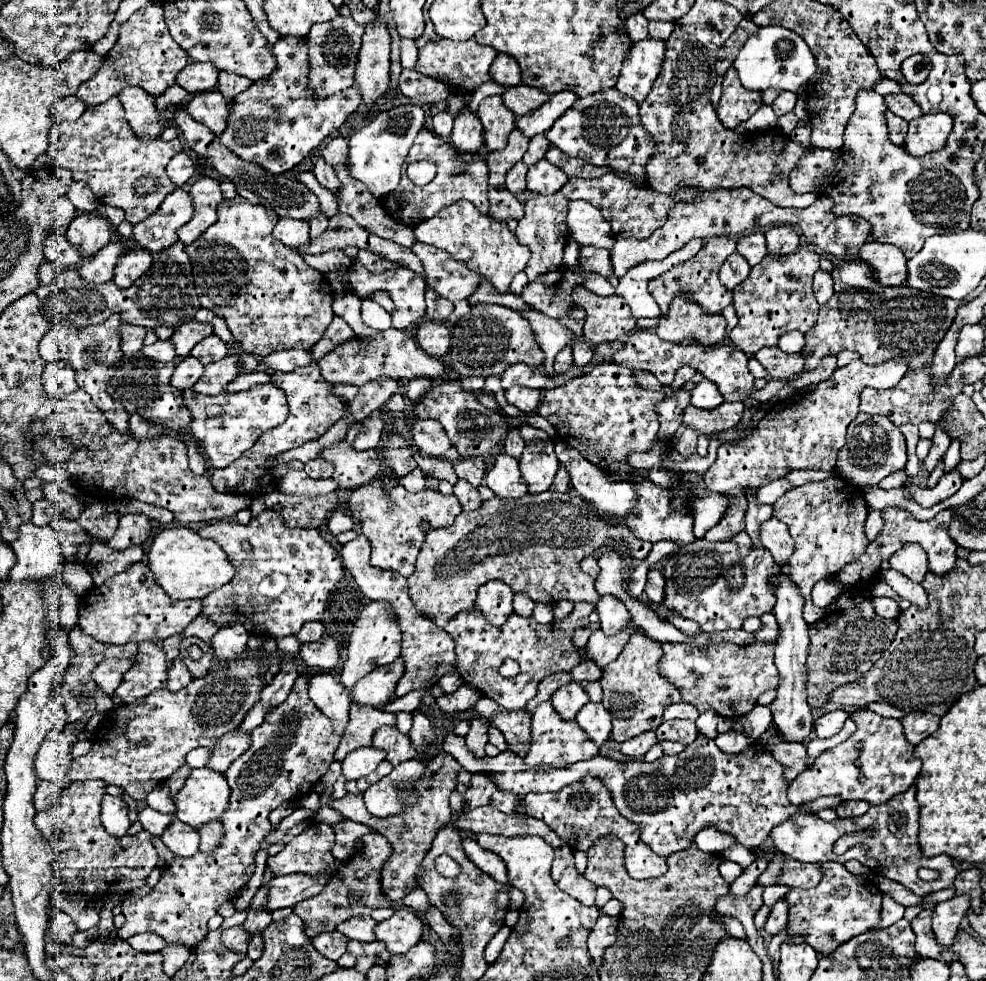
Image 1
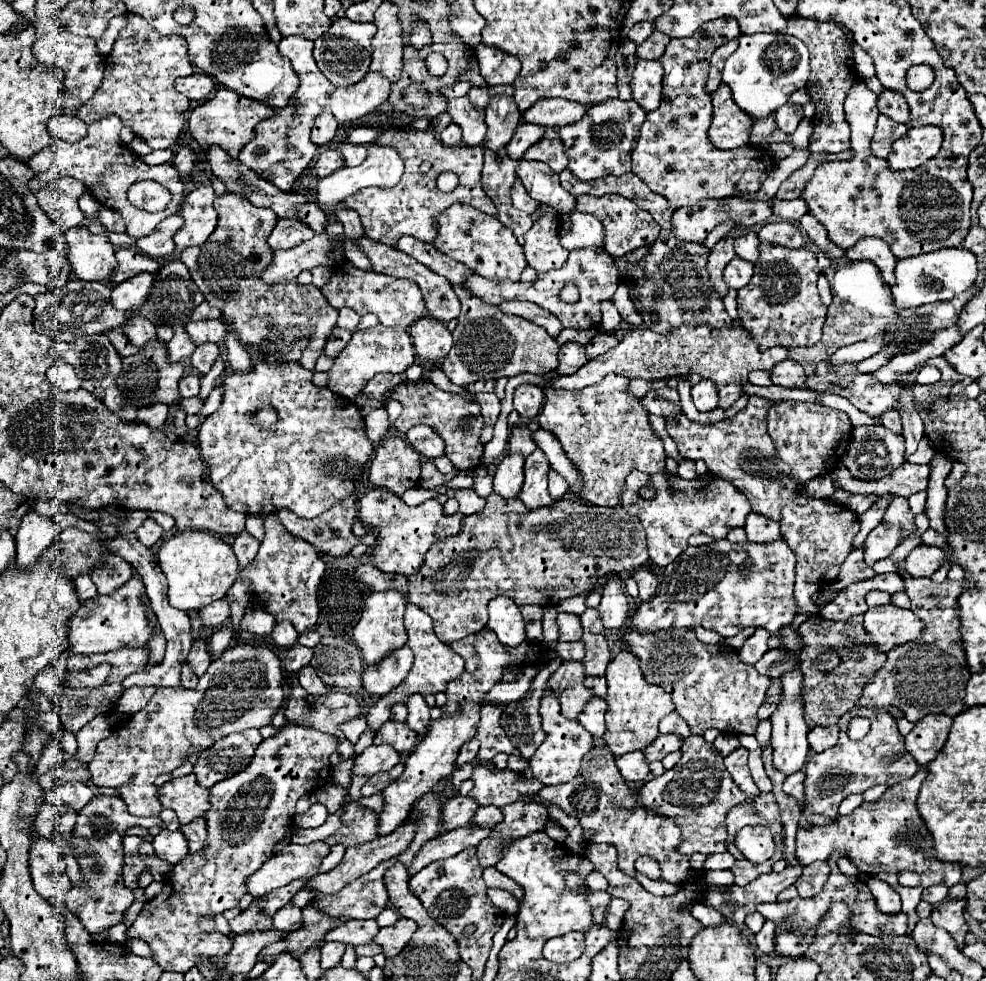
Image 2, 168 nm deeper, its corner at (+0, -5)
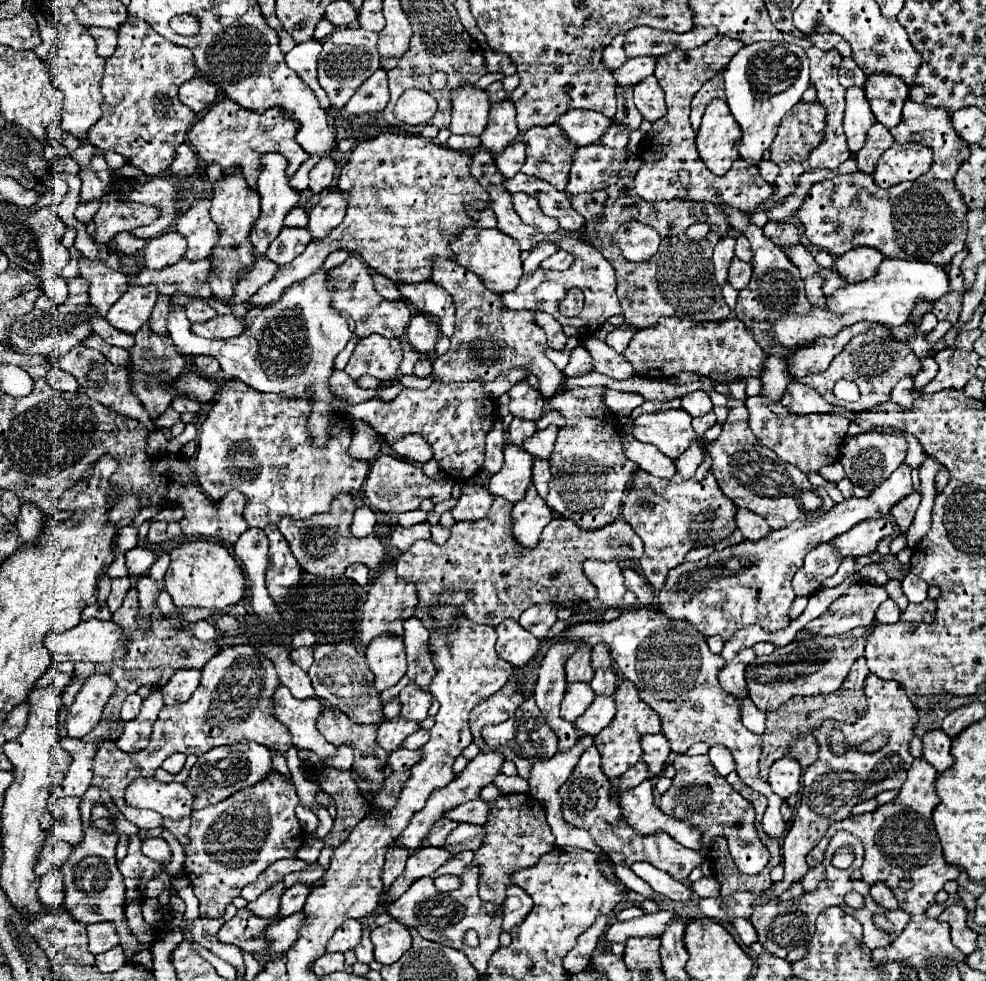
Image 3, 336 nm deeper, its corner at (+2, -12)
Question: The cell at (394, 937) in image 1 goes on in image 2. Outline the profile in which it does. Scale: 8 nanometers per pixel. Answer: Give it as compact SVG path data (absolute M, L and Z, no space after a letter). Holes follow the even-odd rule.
M399 918L393 926L379 928L379 932L373 938L373 942L377 942L383 948L385 958L393 958L407 946L407 942L411 940L415 928L417 928L417 924L413 920Z

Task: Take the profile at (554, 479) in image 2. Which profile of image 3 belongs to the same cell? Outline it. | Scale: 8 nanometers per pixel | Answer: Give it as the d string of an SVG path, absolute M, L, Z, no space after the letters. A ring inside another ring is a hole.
M535 459L535 463L533 463L533 485L543 499L547 497L547 491L549 491L549 479L551 479L549 461Z

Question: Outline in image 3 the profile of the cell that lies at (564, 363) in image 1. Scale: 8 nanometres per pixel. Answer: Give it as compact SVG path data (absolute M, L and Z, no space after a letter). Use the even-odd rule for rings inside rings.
M583 345L575 347L571 351L571 359L569 359L569 365L565 367L565 375L567 377L577 377L577 375L585 375L593 369L593 361L591 361L591 355L587 353L587 349Z

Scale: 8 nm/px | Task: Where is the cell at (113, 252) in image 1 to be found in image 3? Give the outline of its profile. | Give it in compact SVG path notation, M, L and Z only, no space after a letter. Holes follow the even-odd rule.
M181 259L177 265L165 269L141 269L139 275L129 275L131 285L155 285L161 295L187 295L209 299L211 287L207 283L211 271L211 259L189 261Z

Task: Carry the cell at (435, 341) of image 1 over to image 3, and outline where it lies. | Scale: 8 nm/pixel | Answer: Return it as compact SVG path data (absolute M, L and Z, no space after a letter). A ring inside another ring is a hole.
M415 315L407 327L407 339L421 355L435 355L435 343L439 339L439 325L427 315Z

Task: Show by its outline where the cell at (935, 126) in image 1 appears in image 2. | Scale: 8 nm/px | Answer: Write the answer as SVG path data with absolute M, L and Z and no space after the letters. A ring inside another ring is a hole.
M939 126L909 128L907 134L893 144L893 152L887 156L889 168L907 170L921 166L939 152L941 142L943 132Z

